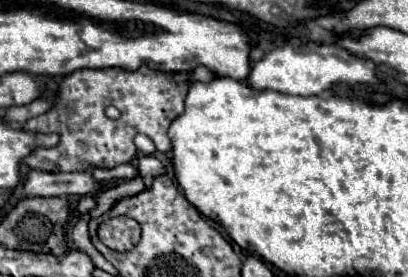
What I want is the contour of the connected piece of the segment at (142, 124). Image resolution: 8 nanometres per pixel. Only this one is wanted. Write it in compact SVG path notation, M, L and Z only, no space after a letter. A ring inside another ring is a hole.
M140 66L138 70L122 70L122 68L98 68L98 70L76 70L60 84L60 94L56 98L56 106L26 124L24 130L42 132L42 134L60 134L60 144L56 148L36 148L26 164L34 170L44 172L90 172L94 166L98 168L114 168L136 158L134 136L146 134L160 152L168 152L172 142L168 138L168 128L184 112L184 96L188 86L194 80L210 82L216 78L206 66L196 66L190 74L174 74L160 72L148 66ZM106 106L116 106L120 110L118 120L106 118Z

